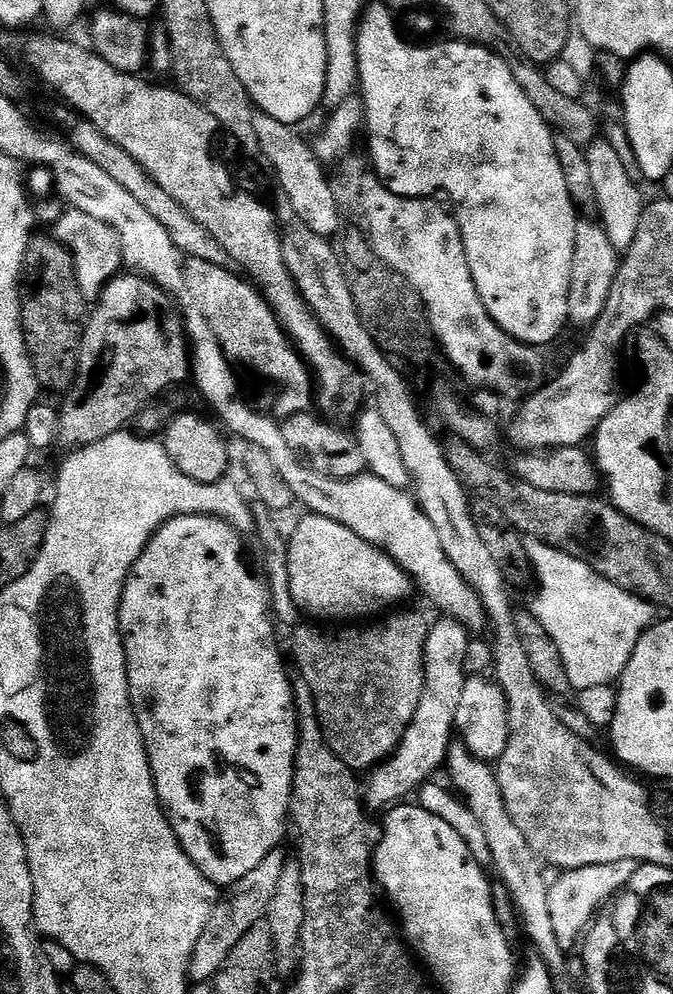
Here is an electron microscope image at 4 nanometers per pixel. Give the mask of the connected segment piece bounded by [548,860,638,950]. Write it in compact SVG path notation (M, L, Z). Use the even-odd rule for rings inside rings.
M634 860L610 862L606 866L579 868L573 872L561 871L557 875L560 877L549 883L550 919L561 948L571 950L576 943L576 947L581 943L582 937L589 931L594 917L615 897L617 892L623 890L626 882L630 882L637 867L637 861Z

